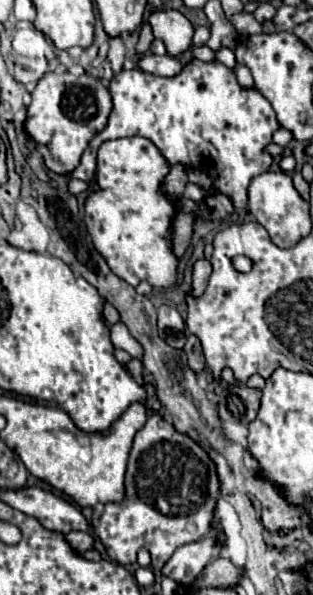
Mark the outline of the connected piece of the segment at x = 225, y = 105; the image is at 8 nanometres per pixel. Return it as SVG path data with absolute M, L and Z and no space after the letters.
M192 58L188 64L182 66L182 72L172 76L172 78L162 78L162 76L152 76L146 74L138 68L132 70L122 70L118 72L108 86L112 94L112 114L108 118L108 124L102 132L98 132L88 148L82 154L80 166L72 172L72 178L80 178L84 182L90 182L96 178L96 152L98 146L106 140L114 138L124 138L124 136L142 136L148 138L160 154L166 158L170 166L182 164L188 170L204 170L210 174L214 180L214 188L226 196L232 198L236 210L242 214L246 208L246 188L248 182L262 174L268 172L272 164L272 156L266 152L266 146L272 142L270 136L280 128L278 118L274 116L274 108L270 108L270 102L256 90L256 88L244 88L240 86L236 74L232 68L220 64L220 62L202 62L198 58Z

